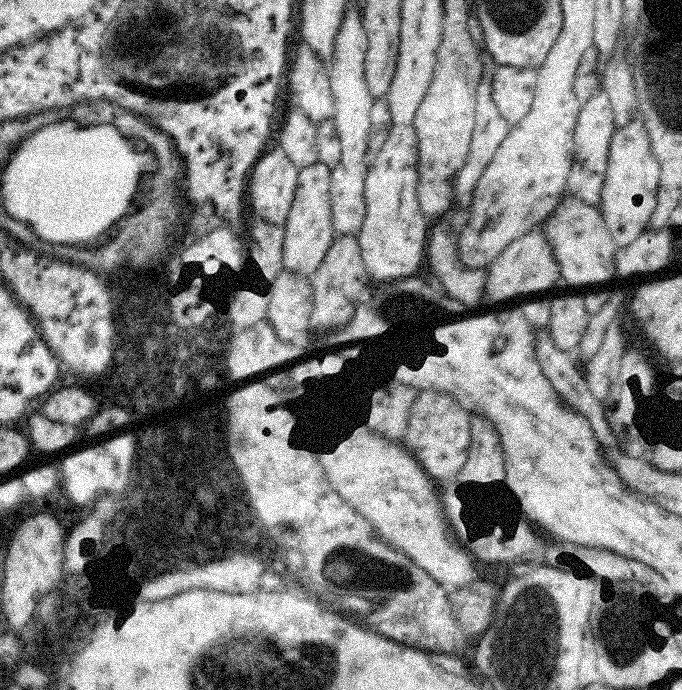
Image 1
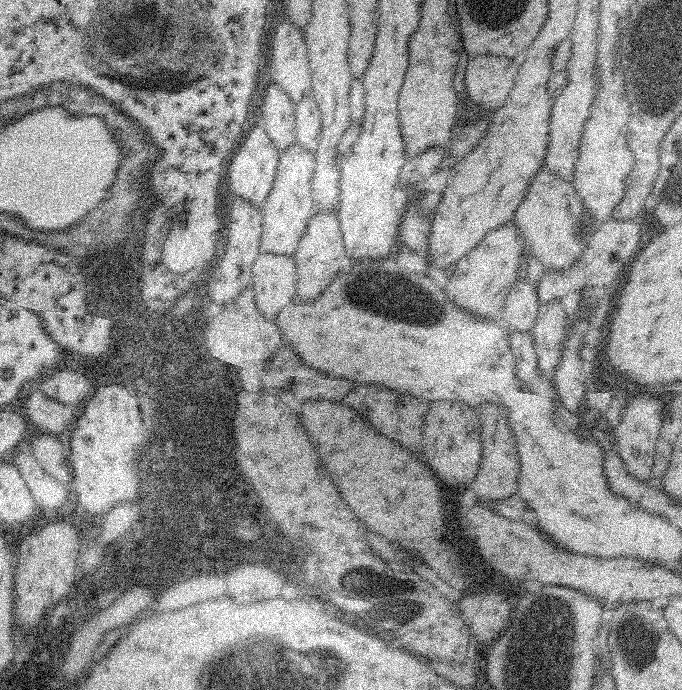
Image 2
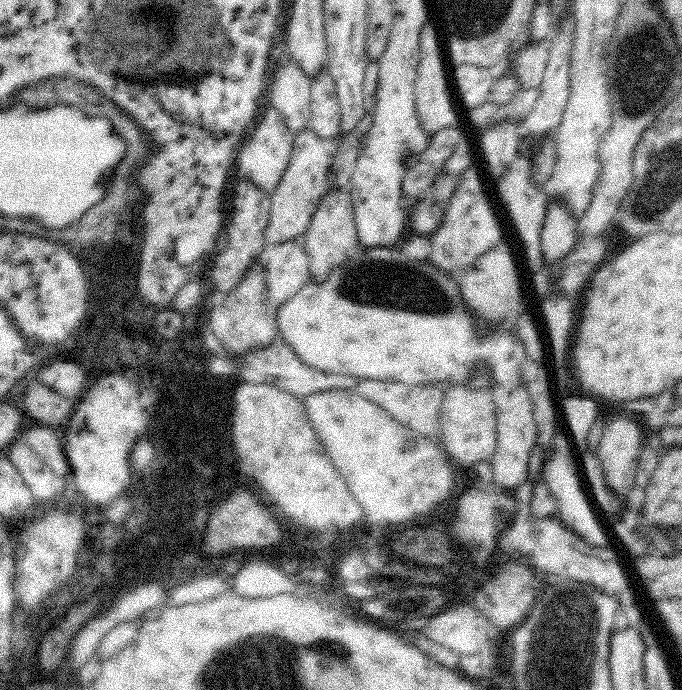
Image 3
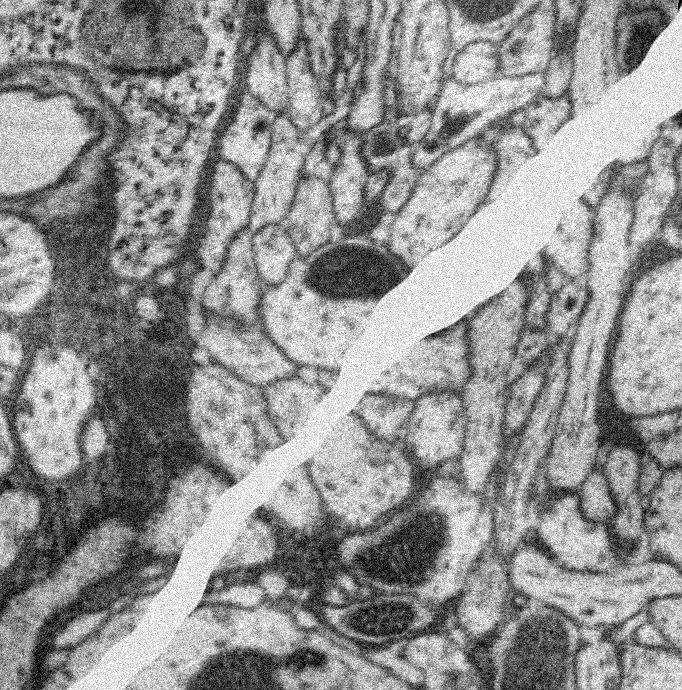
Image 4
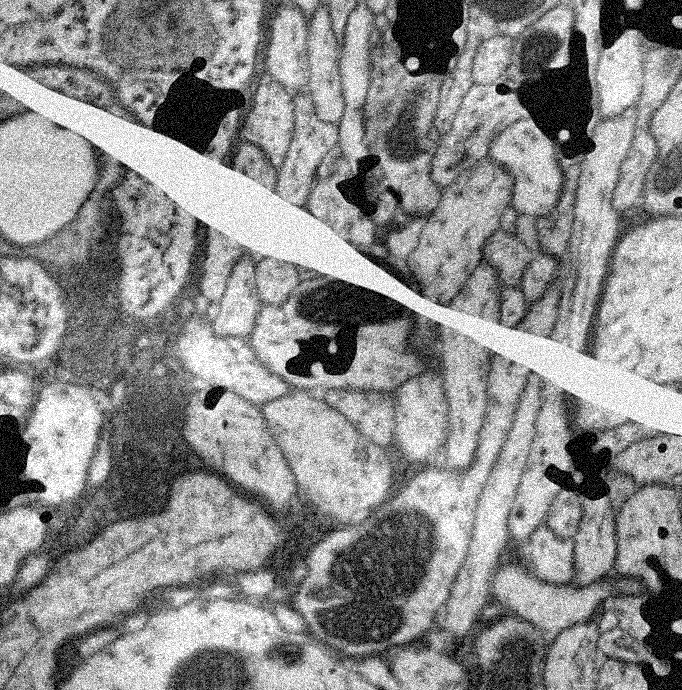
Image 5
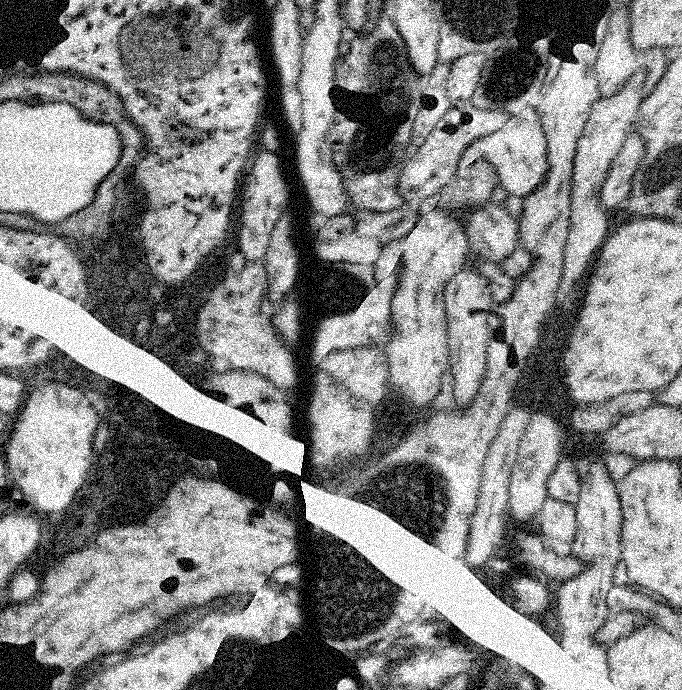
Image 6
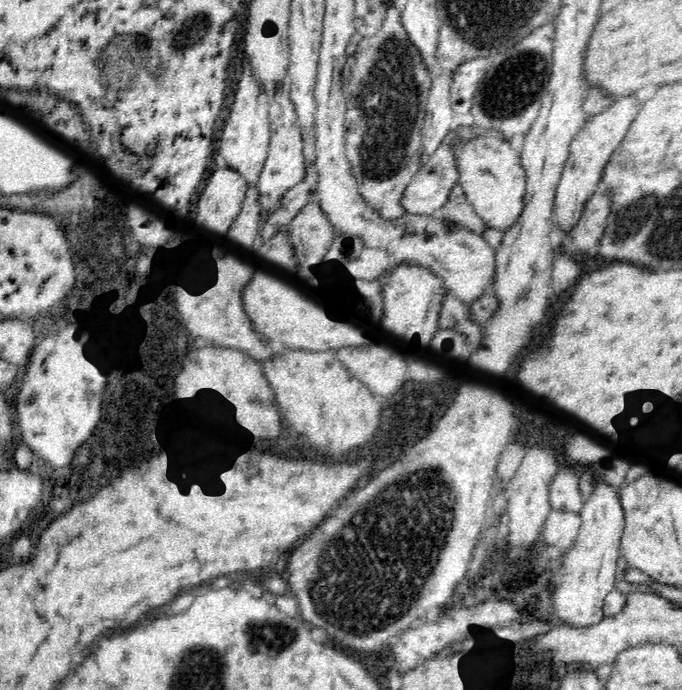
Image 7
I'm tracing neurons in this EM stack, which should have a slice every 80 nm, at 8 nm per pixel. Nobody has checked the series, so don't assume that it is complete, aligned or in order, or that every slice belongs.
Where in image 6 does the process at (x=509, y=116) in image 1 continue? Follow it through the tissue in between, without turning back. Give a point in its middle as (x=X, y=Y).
(x=466, y=71)

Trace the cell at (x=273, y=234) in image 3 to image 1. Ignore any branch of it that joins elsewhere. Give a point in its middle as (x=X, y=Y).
(x=308, y=234)

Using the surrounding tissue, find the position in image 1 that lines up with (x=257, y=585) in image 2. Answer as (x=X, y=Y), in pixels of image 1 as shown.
(x=241, y=577)

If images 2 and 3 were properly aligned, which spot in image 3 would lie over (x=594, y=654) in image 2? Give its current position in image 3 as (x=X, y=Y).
(x=621, y=643)

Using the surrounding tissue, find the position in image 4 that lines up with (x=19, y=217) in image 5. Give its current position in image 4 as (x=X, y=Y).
(x=2, y=175)

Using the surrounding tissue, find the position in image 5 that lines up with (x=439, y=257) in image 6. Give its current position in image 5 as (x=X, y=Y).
(x=442, y=281)

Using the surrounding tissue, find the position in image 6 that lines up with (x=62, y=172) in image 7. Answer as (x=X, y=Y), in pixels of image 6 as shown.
(x=64, y=195)

